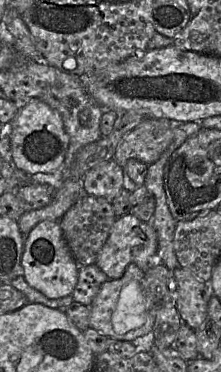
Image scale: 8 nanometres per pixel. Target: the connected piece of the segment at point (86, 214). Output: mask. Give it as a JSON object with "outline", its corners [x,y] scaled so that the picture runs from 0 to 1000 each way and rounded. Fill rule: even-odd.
{"outline":[[[371,524],[267,591],[294,651],[357,718],[430,710],[439,688],[529,589],[498,538],[466,530]]]}

